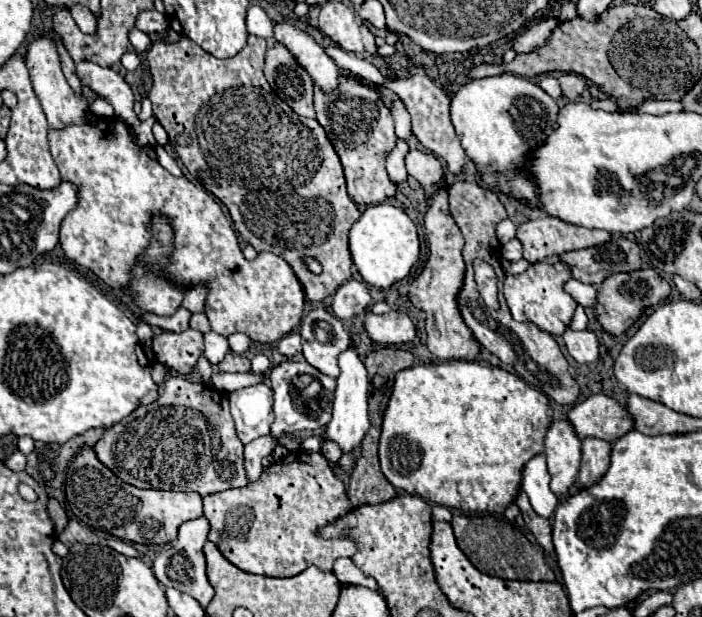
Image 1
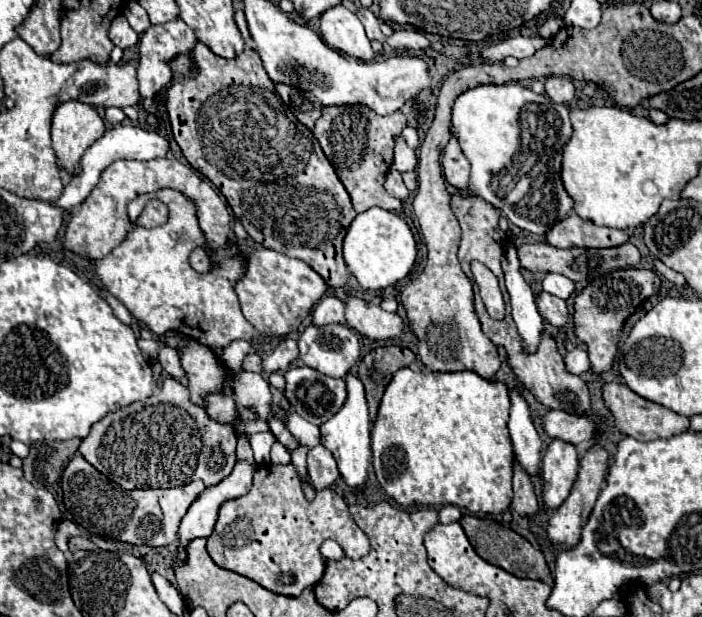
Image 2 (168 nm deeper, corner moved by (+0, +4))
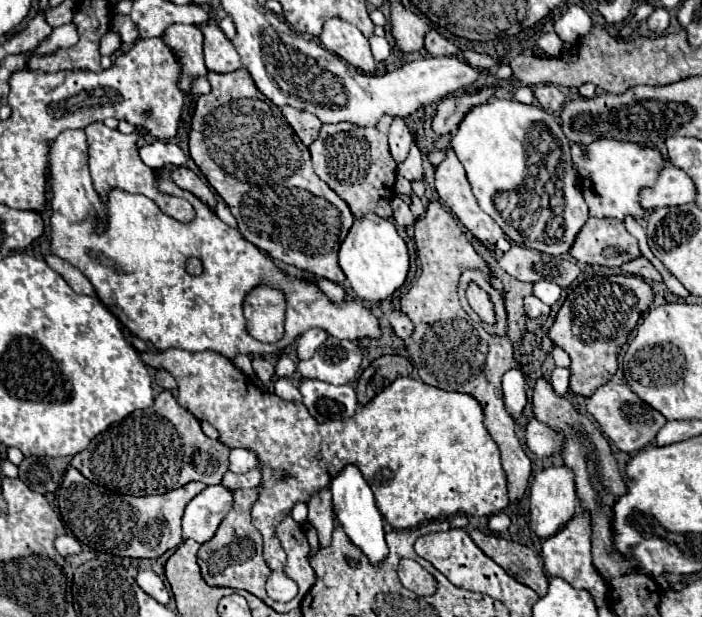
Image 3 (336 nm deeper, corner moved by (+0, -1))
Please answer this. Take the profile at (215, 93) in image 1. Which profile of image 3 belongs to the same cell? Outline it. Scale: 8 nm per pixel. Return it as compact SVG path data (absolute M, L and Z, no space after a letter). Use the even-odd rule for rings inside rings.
M241 67L231 73L209 71L207 79L211 83L211 91L207 95L199 95L191 115L189 153L195 165L231 209L239 223L239 233L249 243L269 253L271 259L279 259L287 265L295 265L297 269L341 285L345 281L345 273L339 267L337 251L355 221L351 209L313 171L309 149L283 119L281 109L255 87L247 69Z

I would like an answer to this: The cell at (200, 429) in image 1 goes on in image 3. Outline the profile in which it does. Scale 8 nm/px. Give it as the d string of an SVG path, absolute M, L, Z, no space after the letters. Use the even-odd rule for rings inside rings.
M161 391L149 409L141 409L131 413L119 423L113 423L107 427L103 433L91 439L89 447L81 453L77 453L71 461L75 469L79 469L87 479L93 483L101 483L103 487L123 493L123 495L157 495L157 493L167 493L173 489L179 489L191 481L201 481L205 485L217 485L221 483L223 475L229 469L229 447L223 445L221 441L209 439L203 431L199 421L183 409L177 399L173 397L171 391Z

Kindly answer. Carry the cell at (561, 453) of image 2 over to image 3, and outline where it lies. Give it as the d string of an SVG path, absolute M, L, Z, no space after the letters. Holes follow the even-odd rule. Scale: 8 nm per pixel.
M563 463L561 465L551 465L547 469L541 469L535 475L535 479L533 479L529 501L531 501L531 509L529 509L531 529L539 537L551 537L551 535L555 535L577 513L579 497L577 497L577 491L575 491L573 471L567 465L563 465Z

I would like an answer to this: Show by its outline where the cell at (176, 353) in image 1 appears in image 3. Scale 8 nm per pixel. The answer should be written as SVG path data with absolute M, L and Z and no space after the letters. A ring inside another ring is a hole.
M157 369L157 373L155 373L155 383L157 383L161 389L169 389L169 391L177 389L175 377L173 377L169 371L165 371L165 369Z

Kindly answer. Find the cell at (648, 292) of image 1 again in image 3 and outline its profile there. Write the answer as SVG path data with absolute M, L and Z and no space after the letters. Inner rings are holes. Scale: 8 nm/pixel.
M599 275L585 279L579 283L561 305L553 327L549 329L549 337L557 347L563 347L571 357L571 391L577 395L591 397L597 387L607 383L617 371L617 353L627 341L629 333L637 327L645 309L653 303L653 289L643 279L635 275Z

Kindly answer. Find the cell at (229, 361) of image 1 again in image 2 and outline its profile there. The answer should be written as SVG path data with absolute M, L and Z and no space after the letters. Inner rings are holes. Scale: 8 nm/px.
M257 352L247 354L247 358L243 360L243 368L245 368L245 370L251 370L251 372L261 374L261 372L263 372L263 366L261 366L261 356L259 356Z

